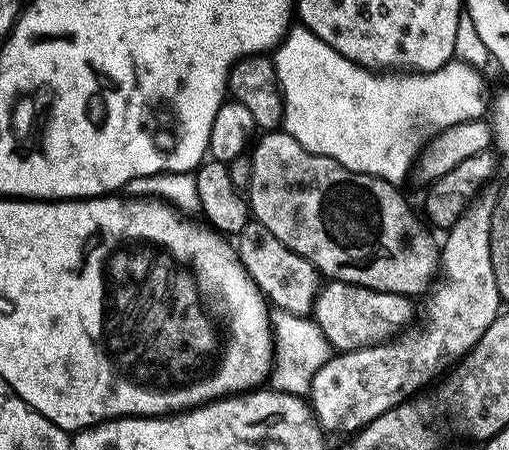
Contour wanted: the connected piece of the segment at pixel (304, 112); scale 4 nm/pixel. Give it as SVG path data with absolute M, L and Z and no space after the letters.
M293 24L274 50L276 78L284 96L283 132L298 139L298 143L314 155L326 155L342 163L342 167L350 167L350 171L374 175L394 186L403 186L404 176L413 172L414 162L429 139L446 127L454 127L454 123L481 120L489 108L490 97L484 94L483 75L460 60L450 60L441 69L429 73L373 71L338 55L334 47L322 43L322 39L305 25Z

